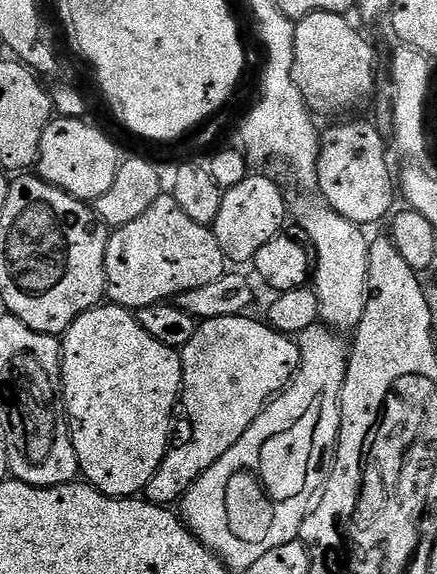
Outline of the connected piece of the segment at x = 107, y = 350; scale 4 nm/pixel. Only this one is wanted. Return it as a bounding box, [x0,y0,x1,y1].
[60,305,182,499]

